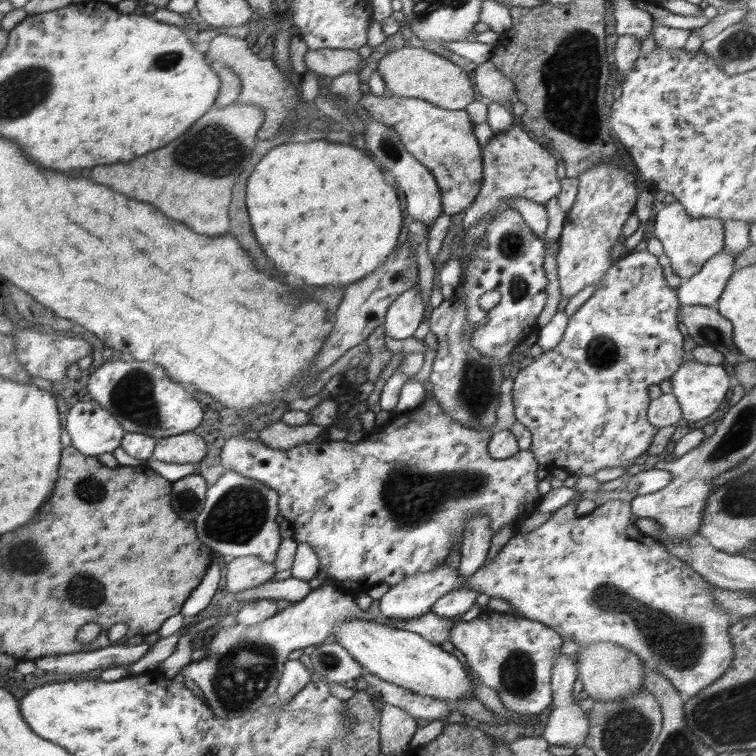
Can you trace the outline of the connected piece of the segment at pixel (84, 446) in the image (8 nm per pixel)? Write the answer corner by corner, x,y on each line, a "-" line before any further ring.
94,399
70,404
64,428
70,435
71,444
82,454
90,456
113,453
127,433
112,414

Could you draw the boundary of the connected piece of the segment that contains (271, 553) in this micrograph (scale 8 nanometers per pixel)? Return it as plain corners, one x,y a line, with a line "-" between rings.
226,471
216,482
208,485
203,509
194,520
198,538
225,559
226,556
230,560
252,555
273,563
282,542
276,522
279,498
278,493
266,484
242,476
238,471

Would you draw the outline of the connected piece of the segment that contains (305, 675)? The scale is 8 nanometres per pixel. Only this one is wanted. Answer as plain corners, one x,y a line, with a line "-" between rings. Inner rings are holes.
288,659
285,662
278,688
274,694
275,699
273,700
277,701
278,704
286,704
288,700
292,700
311,680
310,671
299,659

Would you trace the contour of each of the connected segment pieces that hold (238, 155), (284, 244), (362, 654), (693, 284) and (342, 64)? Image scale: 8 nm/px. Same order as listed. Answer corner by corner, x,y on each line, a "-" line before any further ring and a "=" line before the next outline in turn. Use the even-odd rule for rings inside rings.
232,103
227,107
211,108
206,116
184,132
184,136
172,140
172,144
132,162
92,168
90,178
120,190
130,198
158,206
166,216
188,224
194,232
220,236
229,232
228,208
232,188
244,166
250,162
262,122
264,109
260,105
=
324,140
272,148
248,178
246,206
256,240
266,256
282,272
296,274
306,284
350,285
363,280
386,262
402,230
396,192
384,182
378,166
352,146
=
354,618
336,623
336,627
332,627
331,641
344,646
350,656
362,664
364,670
382,680
412,689
420,695
430,695
448,701
452,707
456,706
458,699
466,695
474,697
472,676
464,668
459,654
446,652
415,632
378,621
=
724,248
717,256
708,260
697,274
683,280
680,287
675,290
679,305
715,306
733,274
735,258
726,253
=
308,49
304,55
304,62
308,69
312,69
323,79
340,76
344,72
360,70
360,64
365,61
354,49

